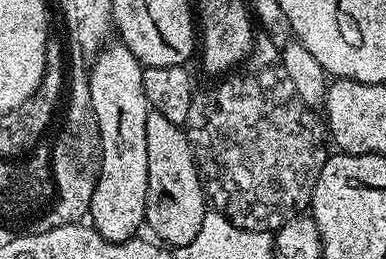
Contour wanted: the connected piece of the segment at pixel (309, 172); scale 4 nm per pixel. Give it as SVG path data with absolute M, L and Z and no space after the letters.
M282 68L275 69L256 70L253 74L236 72L201 94L193 93L186 123L200 185L211 209L226 215L238 228L254 232L275 232L286 220L301 217L311 207L314 184L318 184L318 176L330 156L321 115L301 104L290 76Z

